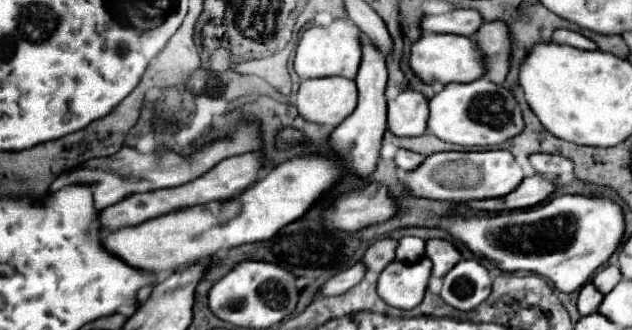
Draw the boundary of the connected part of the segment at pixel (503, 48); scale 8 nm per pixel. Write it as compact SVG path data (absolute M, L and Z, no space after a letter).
M488 21L478 29L474 35L480 49L486 53L486 77L494 83L502 83L510 69L510 53L512 53L512 41L510 41L510 29L508 25L498 21Z

